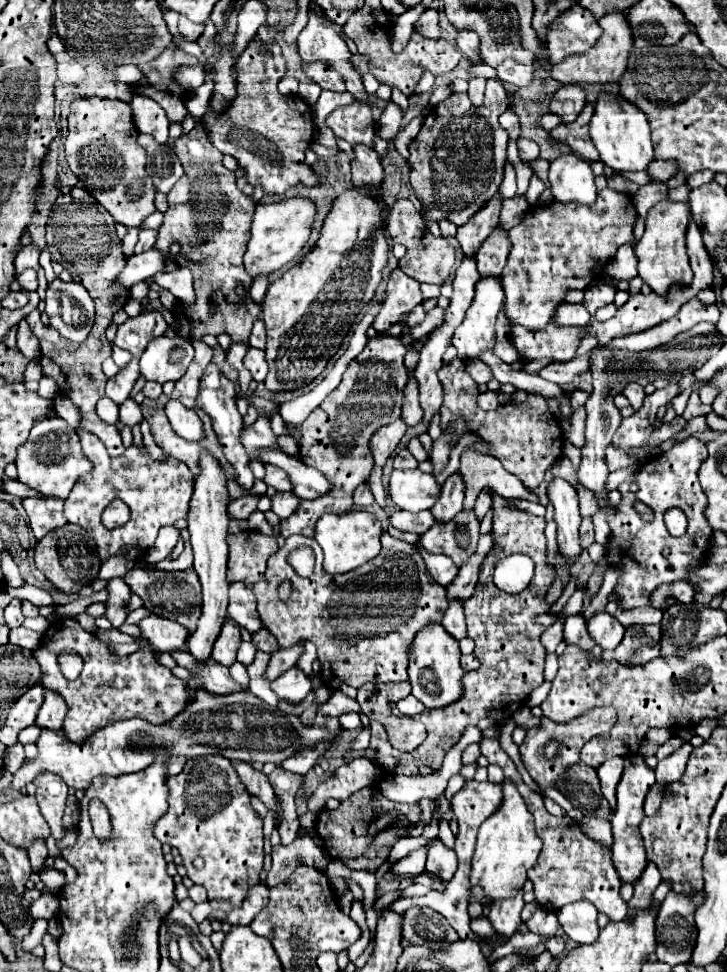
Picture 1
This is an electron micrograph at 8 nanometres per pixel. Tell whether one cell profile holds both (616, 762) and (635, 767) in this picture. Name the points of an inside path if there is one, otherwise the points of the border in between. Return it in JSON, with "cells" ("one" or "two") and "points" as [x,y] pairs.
{"cells":"two","points":[[612,814],[614,814],[614,810],[616,809],[617,785],[619,784],[619,781],[621,781],[621,777],[624,773],[626,758]]}

